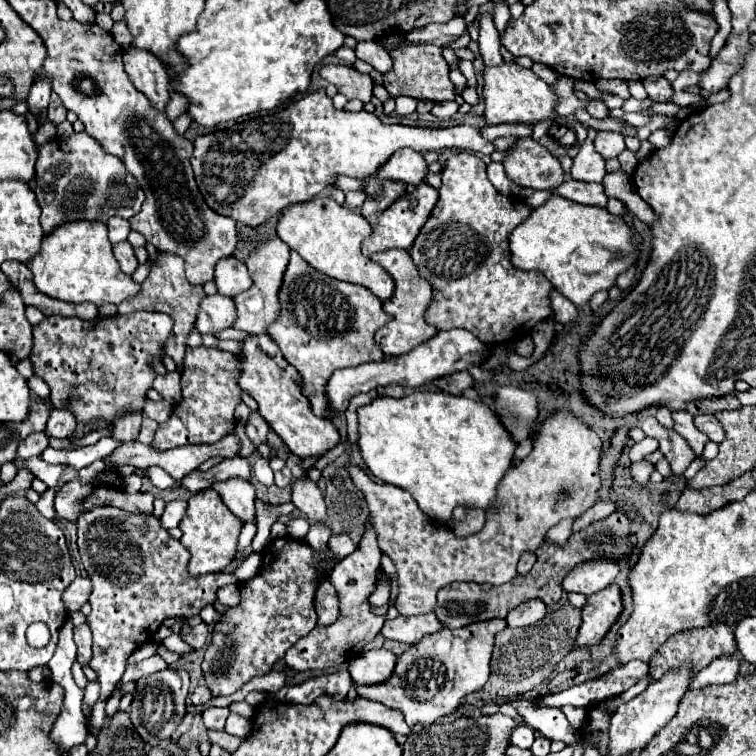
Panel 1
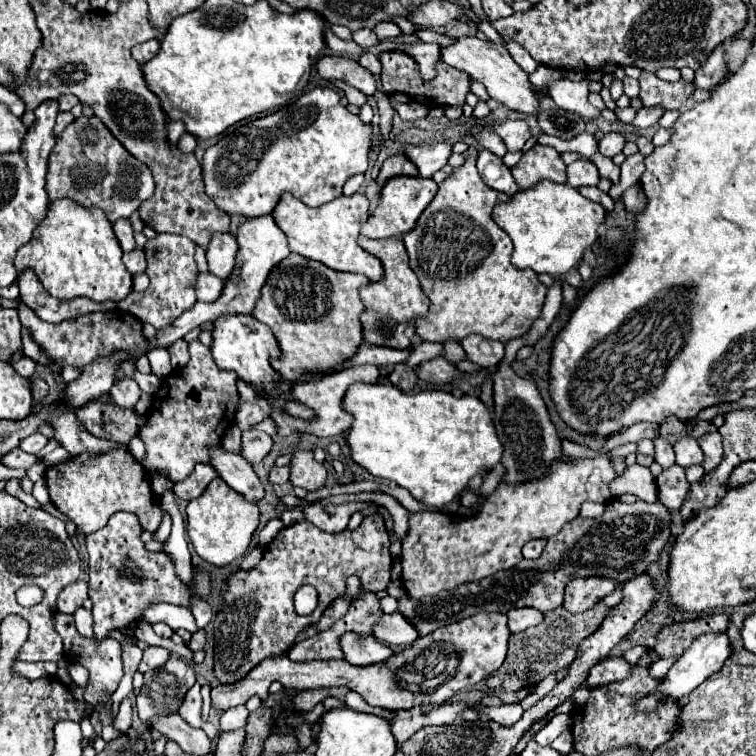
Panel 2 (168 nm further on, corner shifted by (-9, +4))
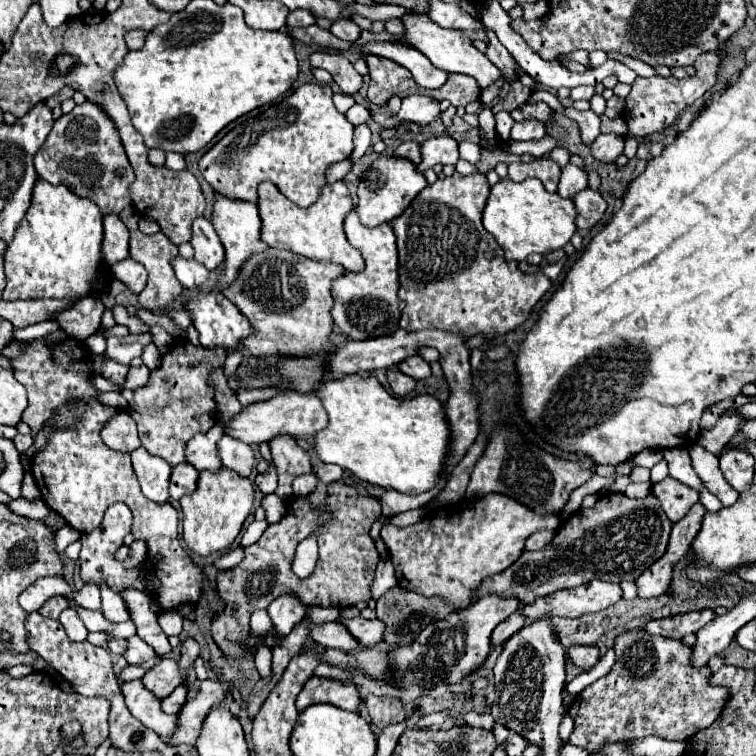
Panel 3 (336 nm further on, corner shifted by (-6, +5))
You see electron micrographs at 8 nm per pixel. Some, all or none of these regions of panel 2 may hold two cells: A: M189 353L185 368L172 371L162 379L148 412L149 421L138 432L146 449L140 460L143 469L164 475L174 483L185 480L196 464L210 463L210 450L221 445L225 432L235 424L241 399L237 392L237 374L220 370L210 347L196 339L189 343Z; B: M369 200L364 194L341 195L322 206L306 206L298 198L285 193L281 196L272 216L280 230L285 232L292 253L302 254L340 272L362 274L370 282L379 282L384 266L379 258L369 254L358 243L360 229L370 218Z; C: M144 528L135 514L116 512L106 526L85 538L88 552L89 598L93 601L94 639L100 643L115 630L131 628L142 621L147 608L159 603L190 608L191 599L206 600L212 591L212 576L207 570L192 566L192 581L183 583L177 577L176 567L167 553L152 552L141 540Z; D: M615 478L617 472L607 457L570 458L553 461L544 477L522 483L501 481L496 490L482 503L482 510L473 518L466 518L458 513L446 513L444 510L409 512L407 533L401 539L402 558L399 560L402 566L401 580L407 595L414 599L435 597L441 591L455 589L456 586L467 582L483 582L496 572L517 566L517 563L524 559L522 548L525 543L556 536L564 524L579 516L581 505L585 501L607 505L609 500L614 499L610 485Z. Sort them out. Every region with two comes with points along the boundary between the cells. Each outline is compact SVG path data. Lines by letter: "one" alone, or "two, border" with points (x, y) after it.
A: one
B: one
C: one
D: one

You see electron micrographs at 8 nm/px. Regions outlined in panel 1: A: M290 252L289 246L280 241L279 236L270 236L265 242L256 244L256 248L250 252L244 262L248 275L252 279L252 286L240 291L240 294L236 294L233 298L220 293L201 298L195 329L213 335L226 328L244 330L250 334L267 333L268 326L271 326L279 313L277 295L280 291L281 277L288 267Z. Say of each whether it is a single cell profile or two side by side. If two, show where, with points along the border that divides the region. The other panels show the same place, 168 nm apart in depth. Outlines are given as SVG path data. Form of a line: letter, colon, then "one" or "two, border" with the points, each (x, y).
A: two, border (232, 298), (235, 316), (230, 324), (231, 327)

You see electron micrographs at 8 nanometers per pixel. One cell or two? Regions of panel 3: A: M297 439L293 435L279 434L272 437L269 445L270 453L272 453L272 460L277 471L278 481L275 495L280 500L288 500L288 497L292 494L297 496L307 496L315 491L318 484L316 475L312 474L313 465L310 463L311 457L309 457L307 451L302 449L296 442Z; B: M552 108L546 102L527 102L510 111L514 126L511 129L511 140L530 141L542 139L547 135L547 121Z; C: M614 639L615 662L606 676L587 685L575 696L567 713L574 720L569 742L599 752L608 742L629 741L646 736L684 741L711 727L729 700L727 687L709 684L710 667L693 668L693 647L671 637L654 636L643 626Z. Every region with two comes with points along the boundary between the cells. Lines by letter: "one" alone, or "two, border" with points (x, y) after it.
A: two, border (311, 473), (299, 474), (292, 481), (293, 493)
B: two, border (515, 122), (525, 119), (537, 119), (546, 124)
C: one

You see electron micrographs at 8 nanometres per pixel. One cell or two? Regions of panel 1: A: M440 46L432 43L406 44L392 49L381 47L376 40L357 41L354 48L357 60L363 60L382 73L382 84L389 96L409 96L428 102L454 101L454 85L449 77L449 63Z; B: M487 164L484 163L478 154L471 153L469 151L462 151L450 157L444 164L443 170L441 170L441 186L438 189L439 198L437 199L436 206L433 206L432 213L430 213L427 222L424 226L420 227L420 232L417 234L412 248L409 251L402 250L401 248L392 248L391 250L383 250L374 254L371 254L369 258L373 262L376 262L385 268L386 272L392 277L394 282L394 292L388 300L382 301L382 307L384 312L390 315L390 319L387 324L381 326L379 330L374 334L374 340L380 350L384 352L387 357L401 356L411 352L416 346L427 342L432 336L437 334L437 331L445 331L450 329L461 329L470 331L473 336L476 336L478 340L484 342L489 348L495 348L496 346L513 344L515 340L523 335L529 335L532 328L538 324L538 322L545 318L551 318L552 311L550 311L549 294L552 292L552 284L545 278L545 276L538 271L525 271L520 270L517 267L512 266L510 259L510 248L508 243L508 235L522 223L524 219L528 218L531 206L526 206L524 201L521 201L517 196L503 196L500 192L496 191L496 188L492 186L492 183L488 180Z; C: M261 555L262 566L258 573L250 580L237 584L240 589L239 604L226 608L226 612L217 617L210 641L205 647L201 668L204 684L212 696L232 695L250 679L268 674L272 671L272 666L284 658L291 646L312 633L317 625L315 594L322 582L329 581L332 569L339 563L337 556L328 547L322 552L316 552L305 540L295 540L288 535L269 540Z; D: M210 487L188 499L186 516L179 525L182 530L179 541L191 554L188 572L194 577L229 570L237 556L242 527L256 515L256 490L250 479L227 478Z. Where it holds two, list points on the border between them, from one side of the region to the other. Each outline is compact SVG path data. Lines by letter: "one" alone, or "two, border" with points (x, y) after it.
A: two, border (389, 49), (388, 54), (391, 66), (382, 74)
B: two, border (409, 251), (416, 271), (431, 286), (432, 298), (423, 317), (437, 330)
C: one
D: two, border (211, 488), (220, 496), (223, 503), (244, 523)

